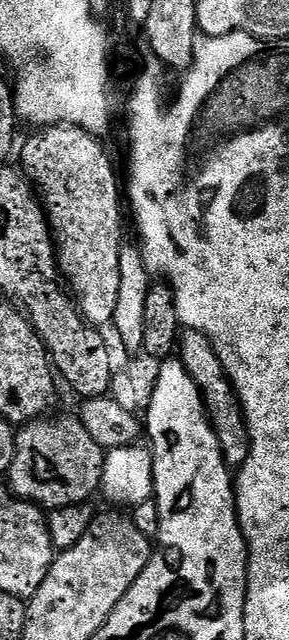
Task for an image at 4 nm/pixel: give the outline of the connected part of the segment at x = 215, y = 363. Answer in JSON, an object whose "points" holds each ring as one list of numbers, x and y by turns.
{"points":[[185,331,179,339,179,358,187,369,191,381,201,390,205,413,209,416,213,432,217,434,221,451,225,455,225,463,230,469,241,468,249,455,249,430,245,425,245,415,241,412,241,402,237,400,237,392,233,390,219,357,211,349,203,333]]}

